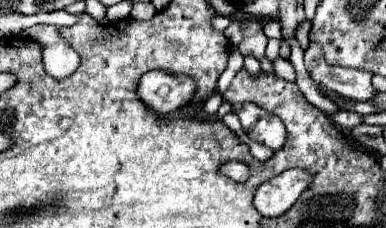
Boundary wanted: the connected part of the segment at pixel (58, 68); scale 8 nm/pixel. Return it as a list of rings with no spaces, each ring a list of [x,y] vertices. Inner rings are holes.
[[[32,26],[22,36],[36,40],[42,46],[42,62],[48,76],[62,80],[72,76],[80,66],[78,52],[60,36],[58,26]]]

